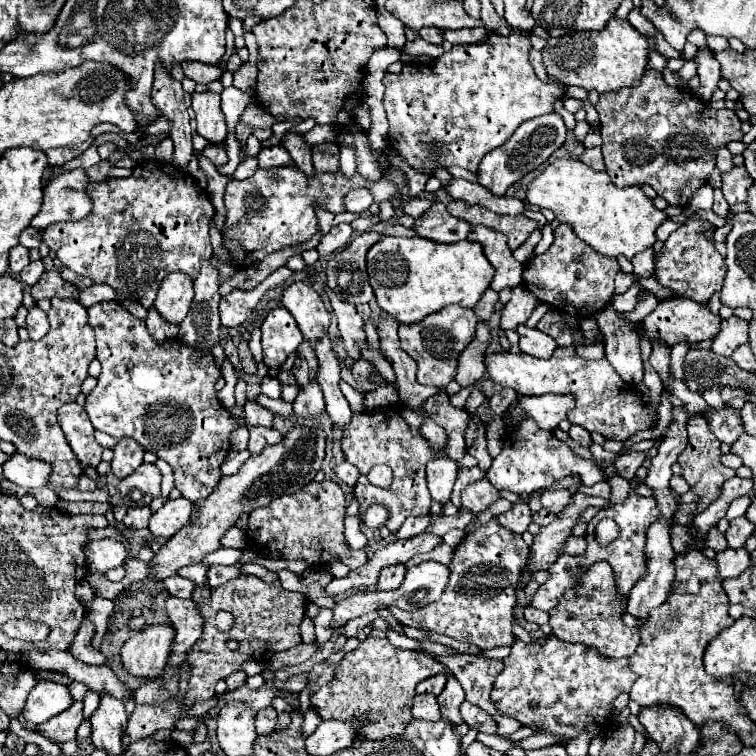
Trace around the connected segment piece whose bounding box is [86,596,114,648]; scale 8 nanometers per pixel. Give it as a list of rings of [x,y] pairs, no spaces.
[[[94,596],[92,604],[86,608],[86,618],[92,620],[96,626],[96,636],[92,638],[94,648],[100,648],[100,644],[102,644],[102,638],[108,630],[108,616],[112,610],[114,610],[114,602],[106,600],[102,596]]]

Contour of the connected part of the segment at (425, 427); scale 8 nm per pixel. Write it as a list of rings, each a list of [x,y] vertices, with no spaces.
[[[426,418],[426,420],[422,422],[420,434],[422,434],[422,438],[428,442],[428,446],[430,446],[432,450],[442,450],[444,444],[446,444],[446,440],[448,440],[444,428],[440,428],[432,418]]]

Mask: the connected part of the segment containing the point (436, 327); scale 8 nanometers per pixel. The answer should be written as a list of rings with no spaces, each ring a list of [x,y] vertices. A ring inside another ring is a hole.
[[[460,304],[446,306],[440,312],[434,312],[422,318],[418,324],[400,324],[400,344],[402,350],[418,364],[418,382],[424,386],[444,388],[456,376],[456,366],[462,350],[470,344],[476,332],[478,318],[472,308]]]

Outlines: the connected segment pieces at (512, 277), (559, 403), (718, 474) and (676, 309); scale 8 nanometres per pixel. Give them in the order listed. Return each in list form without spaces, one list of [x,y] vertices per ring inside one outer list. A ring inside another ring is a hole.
[[[482,224],[472,226],[472,232],[468,234],[468,240],[476,240],[482,244],[486,258],[490,264],[496,268],[492,288],[494,290],[504,290],[504,288],[514,288],[522,282],[522,264],[512,256],[512,250],[508,248],[508,238],[492,228],[486,228]]]
[[[520,396],[518,404],[510,408],[510,422],[518,428],[522,418],[532,418],[542,430],[556,430],[560,420],[566,418],[566,412],[570,410],[570,396]]]
[[[694,416],[690,422],[688,422],[688,446],[680,452],[678,456],[678,464],[682,466],[682,478],[692,486],[692,492],[698,496],[698,512],[706,510],[708,504],[712,500],[716,500],[720,496],[720,490],[722,490],[722,484],[736,476],[734,470],[726,468],[720,464],[720,442],[718,438],[708,430],[708,424],[706,424],[706,418],[704,416]]]
[[[676,296],[672,300],[660,302],[656,306],[656,310],[644,318],[644,332],[650,338],[650,342],[652,340],[662,340],[670,346],[674,346],[678,342],[696,344],[696,342],[714,338],[714,334],[720,332],[720,322],[722,322],[722,318],[718,314],[712,314],[708,306],[698,304],[698,302],[694,302],[690,298],[684,298],[684,296]]]

